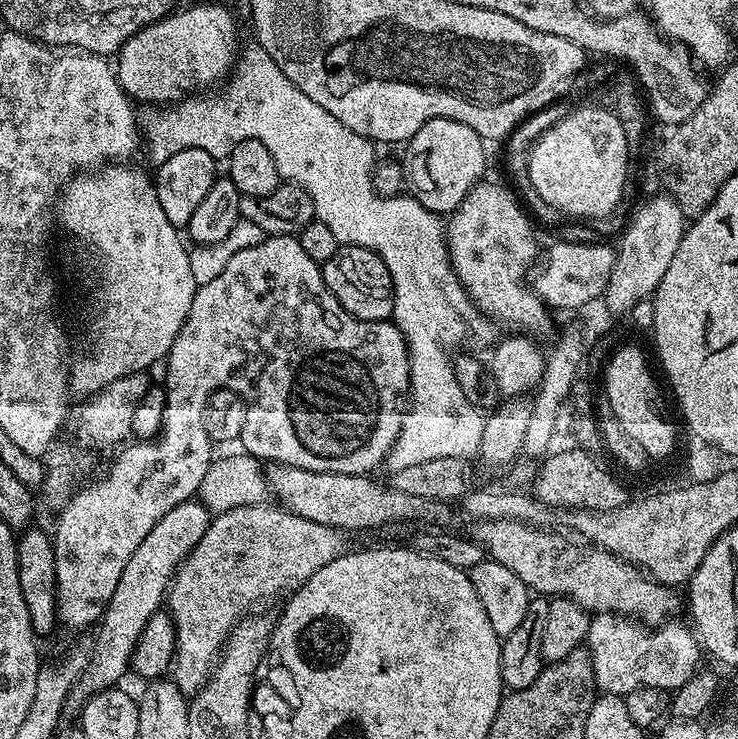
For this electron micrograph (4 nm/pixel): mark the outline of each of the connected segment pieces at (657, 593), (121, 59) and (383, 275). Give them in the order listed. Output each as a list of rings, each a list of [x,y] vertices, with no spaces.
[[[481,520],[479,523],[475,525],[476,532],[474,531],[475,540],[482,545],[485,550],[485,553],[491,559],[497,560],[498,562],[502,562],[502,566],[506,566],[507,568],[512,568],[514,570],[514,574],[518,574],[518,578],[522,578],[522,582],[526,582],[526,586],[533,593],[539,594],[544,598],[555,598],[558,596],[565,596],[567,600],[574,601],[578,606],[582,606],[589,614],[595,614],[597,612],[614,612],[618,616],[626,616],[629,617],[645,626],[659,626],[669,618],[675,617],[672,616],[675,614],[679,608],[682,608],[682,596],[680,596],[675,587],[659,584],[657,580],[653,580],[651,576],[647,575],[643,568],[638,568],[634,564],[627,564],[624,560],[620,560],[614,554],[610,554],[604,548],[595,547],[587,542],[575,542],[576,544],[571,544],[568,540],[563,540],[562,537],[559,536],[561,533],[559,531],[556,532],[548,532],[552,530],[545,530],[540,526],[533,526],[530,524],[524,524],[521,520]]]
[[[196,4],[193,8],[182,8],[163,16],[158,22],[147,24],[120,47],[114,60],[116,81],[120,83],[125,95],[133,101],[145,100],[143,103],[148,106],[171,105],[185,99],[193,89],[211,89],[208,87],[215,80],[222,80],[235,65],[238,59],[235,18],[220,4]]]
[[[340,246],[329,261],[322,265],[324,281],[338,298],[341,306],[351,316],[359,320],[392,320],[392,311],[396,305],[396,295],[392,289],[390,270],[386,270],[386,262],[378,254],[366,250],[362,246]]]

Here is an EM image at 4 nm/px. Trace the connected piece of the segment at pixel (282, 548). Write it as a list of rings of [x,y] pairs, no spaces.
[[[247,504],[213,515],[206,534],[202,534],[202,542],[198,542],[198,546],[190,550],[188,557],[172,576],[172,584],[168,587],[166,597],[166,611],[172,617],[172,629],[176,631],[176,654],[172,657],[170,679],[185,694],[200,691],[216,661],[220,659],[228,635],[238,621],[255,609],[252,607],[259,600],[264,600],[267,596],[283,597],[295,592],[315,572],[322,570],[322,566],[344,555],[349,547],[349,537],[344,529],[310,522],[283,506],[271,508],[270,504]]]

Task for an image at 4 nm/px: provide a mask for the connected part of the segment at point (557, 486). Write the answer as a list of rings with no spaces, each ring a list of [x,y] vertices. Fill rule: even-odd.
[[[577,446],[556,450],[539,461],[540,473],[531,481],[531,495],[546,508],[571,510],[581,508],[591,512],[609,512],[628,503],[630,493],[595,460]]]

